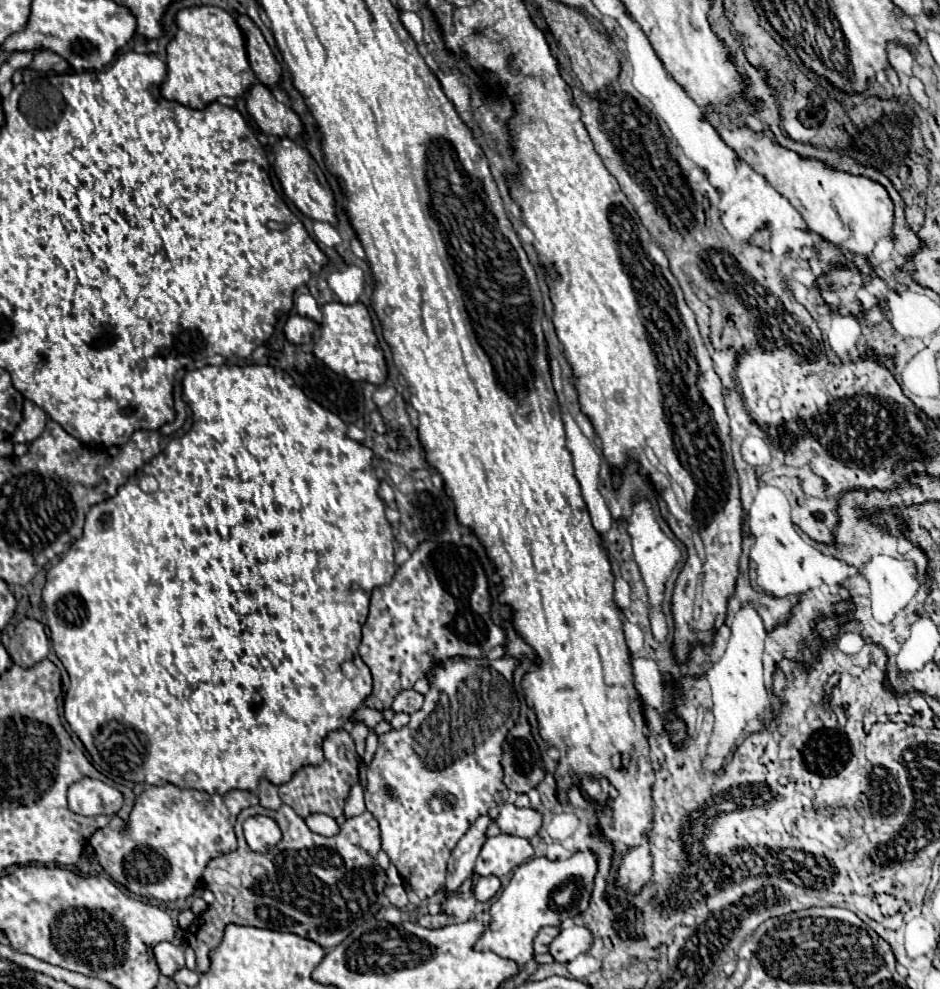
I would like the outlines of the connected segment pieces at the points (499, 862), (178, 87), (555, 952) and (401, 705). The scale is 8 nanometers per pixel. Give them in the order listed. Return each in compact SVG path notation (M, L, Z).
M497 835L483 843L475 863L475 875L505 877L531 857L533 847L527 839L515 835Z
M211 5L185 7L175 13L177 33L167 45L167 77L161 85L161 95L183 105L203 109L219 97L241 97L249 91L255 75L247 61L245 37L235 23L235 17Z
M571 927L561 931L551 943L549 943L549 953L557 963L567 963L573 961L577 955L587 953L591 947L591 933L585 927Z
M409 689L409 691L405 691L405 693L399 693L397 697L395 697L395 701L393 701L393 705L391 705L391 709L395 711L395 713L415 713L417 709L421 709L421 705L423 705L423 695L421 693L417 693L417 691L413 691L413 689Z

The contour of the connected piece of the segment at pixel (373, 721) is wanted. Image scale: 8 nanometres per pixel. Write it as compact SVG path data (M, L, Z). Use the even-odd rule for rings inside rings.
M365 708L354 714L352 721L362 721L365 725L373 729L379 722L383 720L383 714L381 711L377 711L371 708Z

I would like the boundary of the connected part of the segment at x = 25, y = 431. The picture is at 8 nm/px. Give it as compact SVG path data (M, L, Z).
M25 401L21 423L18 424L16 430L11 435L12 442L14 444L31 443L33 439L37 439L43 433L45 421L47 421L45 411L41 407L37 407L33 401Z

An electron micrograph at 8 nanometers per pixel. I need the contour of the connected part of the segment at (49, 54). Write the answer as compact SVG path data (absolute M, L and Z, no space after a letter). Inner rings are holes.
M39 51L39 53L33 57L31 69L35 69L35 71L65 73L65 71L69 69L69 63L67 63L63 57L59 57L57 53L53 53L53 51Z

